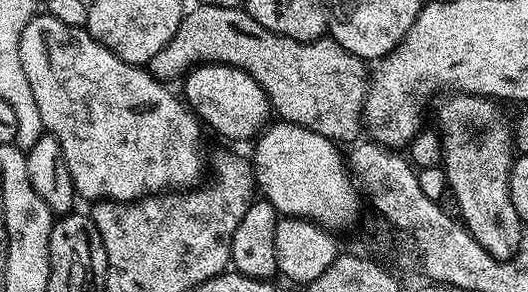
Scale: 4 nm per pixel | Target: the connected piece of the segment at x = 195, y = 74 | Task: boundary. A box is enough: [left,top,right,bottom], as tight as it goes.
[181,63,272,141]

